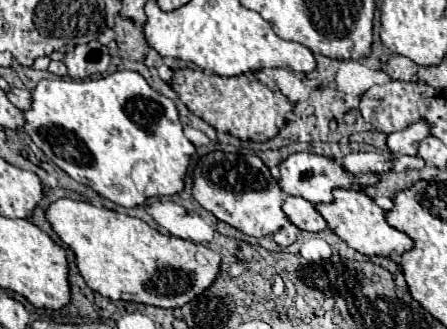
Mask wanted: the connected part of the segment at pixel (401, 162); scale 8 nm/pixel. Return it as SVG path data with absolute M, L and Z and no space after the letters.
M399 156L393 160L393 172L403 172L411 168L423 168L425 162L421 156Z

